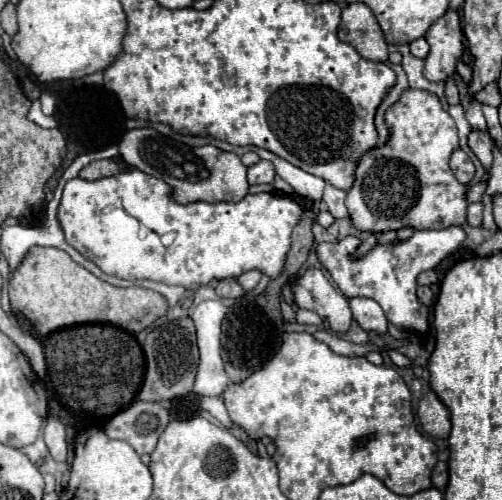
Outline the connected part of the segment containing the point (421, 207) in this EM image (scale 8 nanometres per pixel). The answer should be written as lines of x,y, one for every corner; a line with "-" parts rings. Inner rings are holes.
408,88
400,100
392,104
384,114
390,138
384,146
372,148
360,156
354,184
346,194
346,208
352,218
352,226
360,232
396,232
400,228
428,230
440,226
462,226
466,222
466,192
468,186
460,184
450,168
450,154
458,150
458,134
452,116
442,108
440,98
428,90

